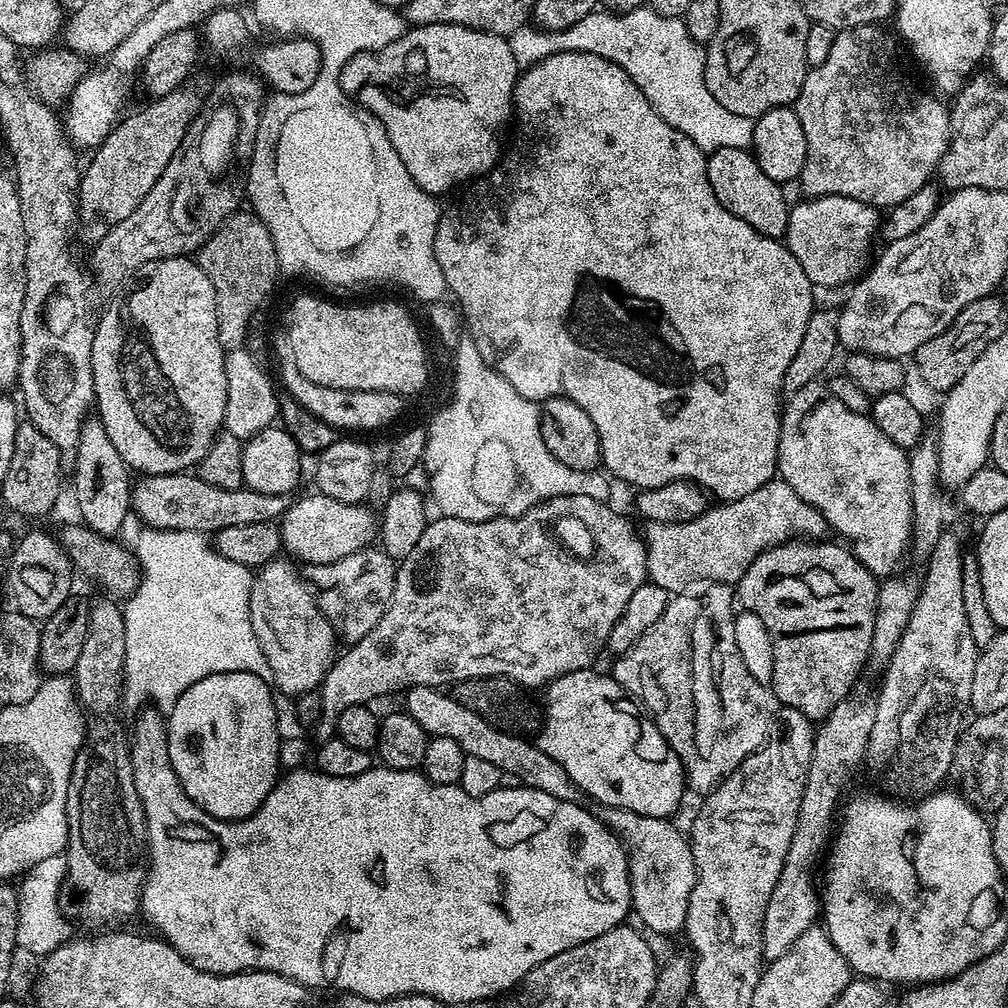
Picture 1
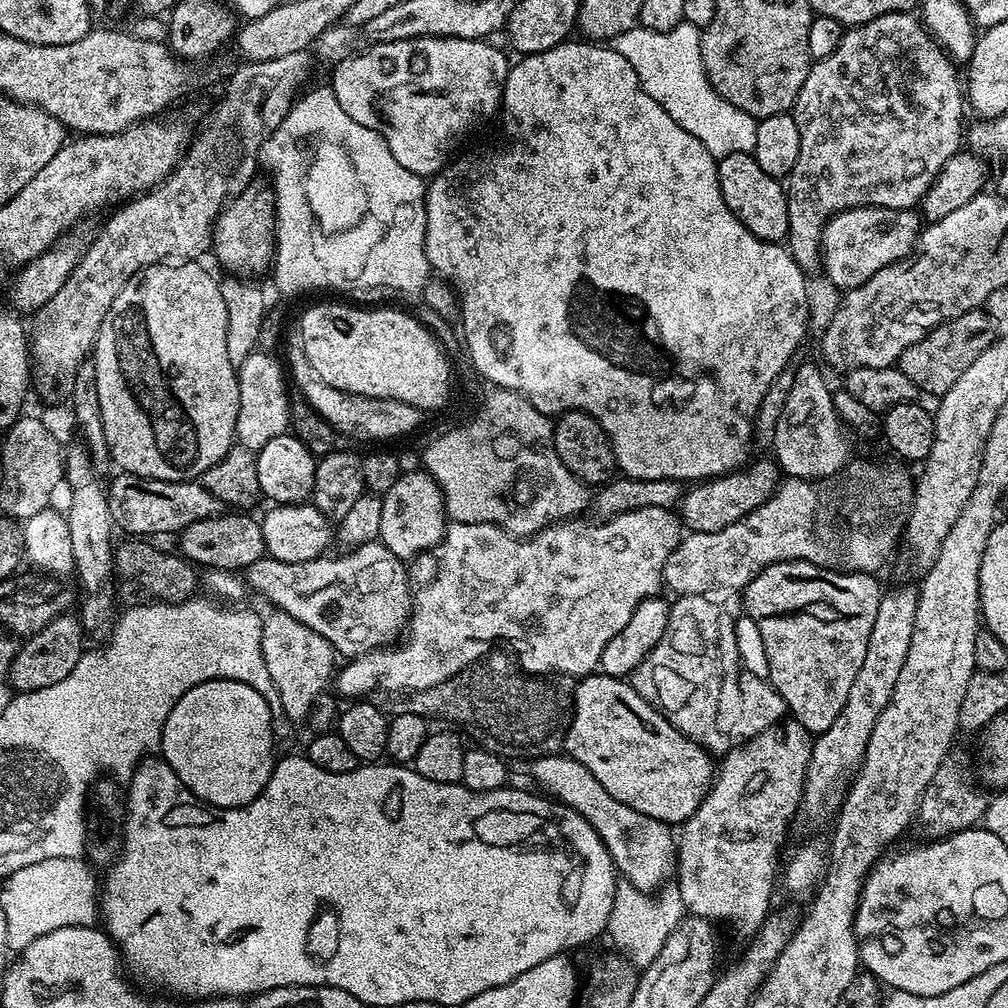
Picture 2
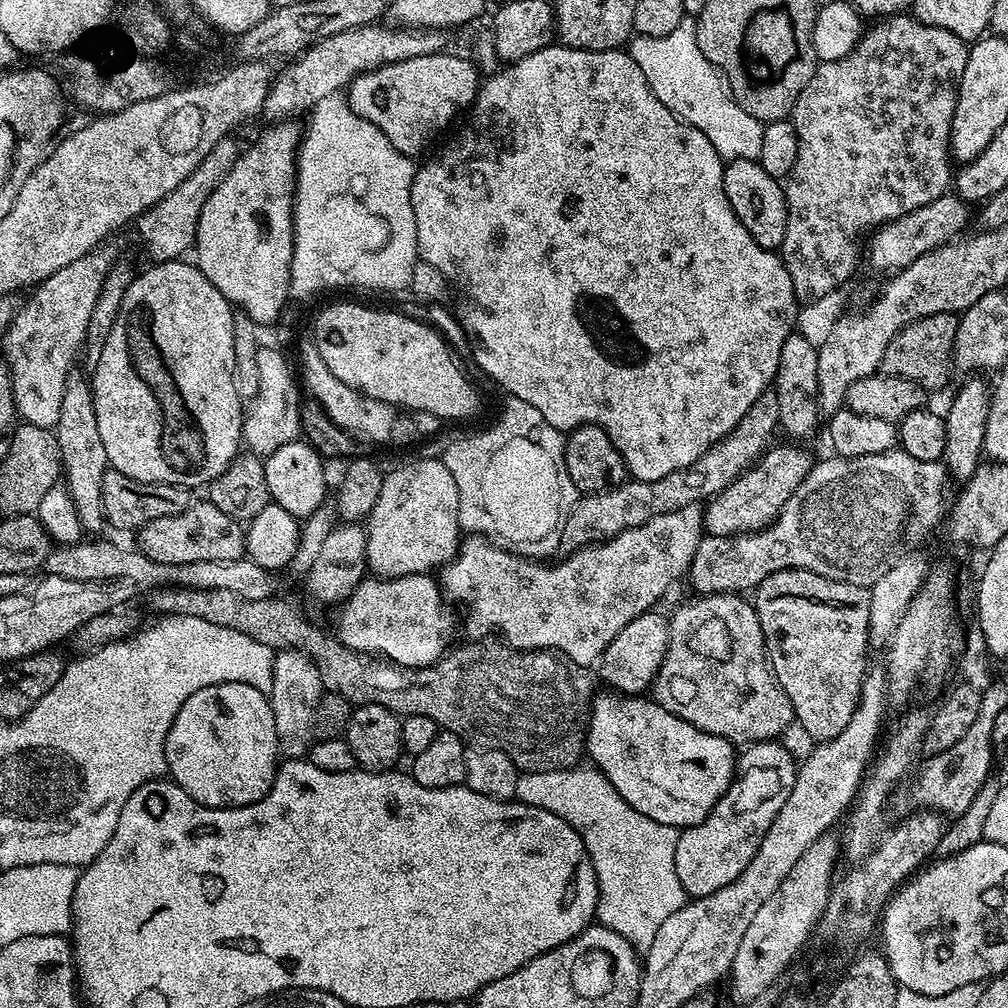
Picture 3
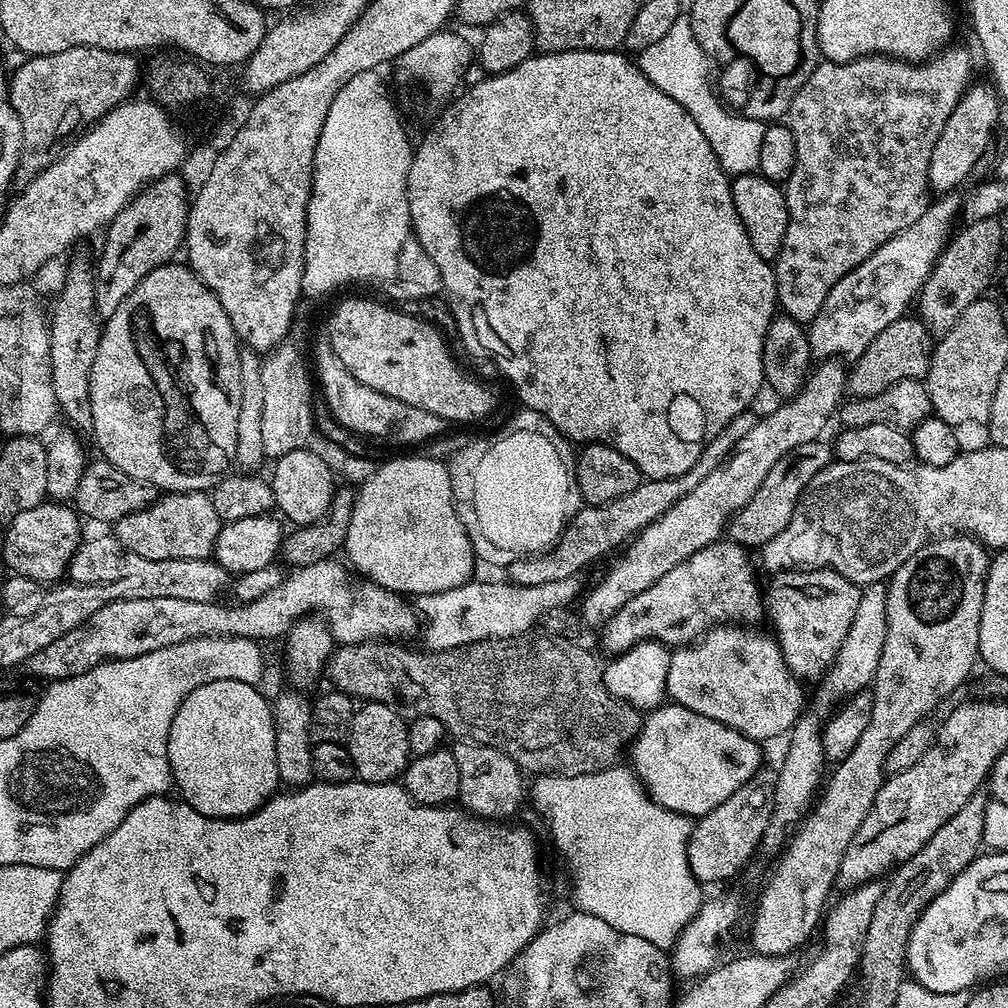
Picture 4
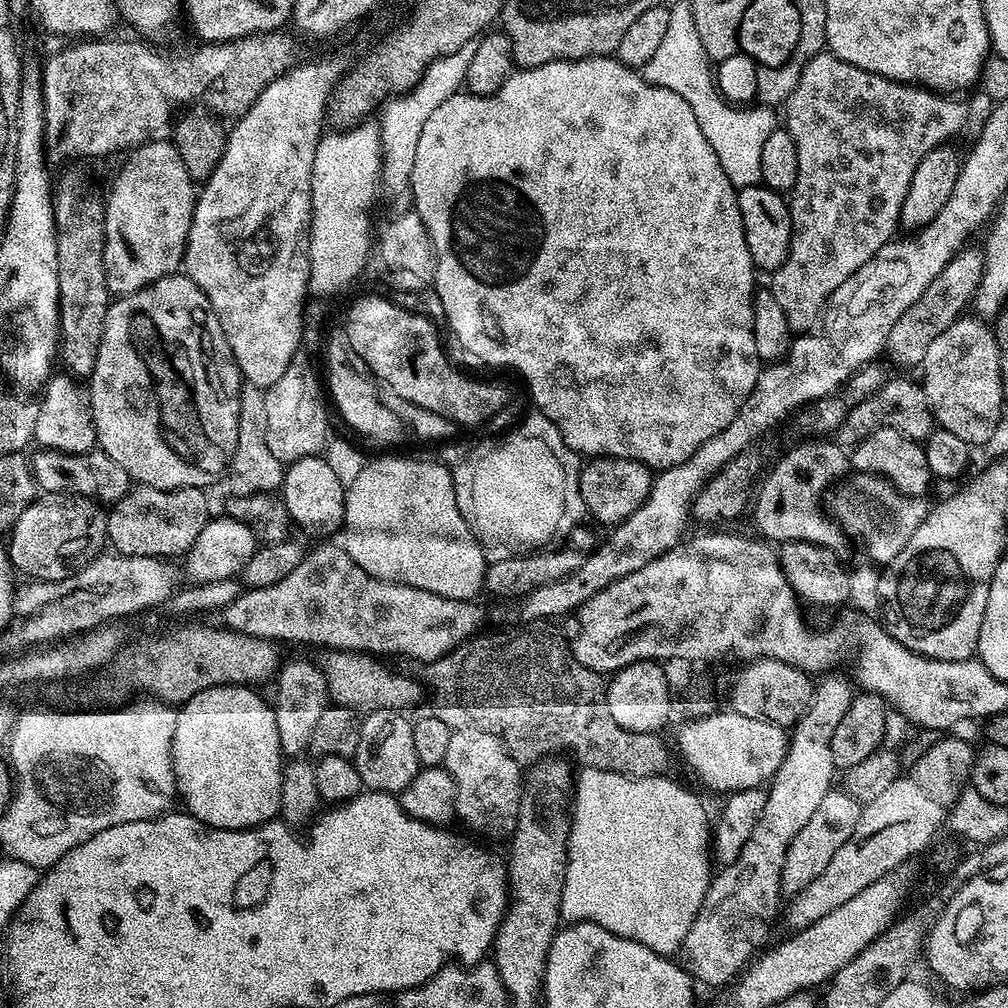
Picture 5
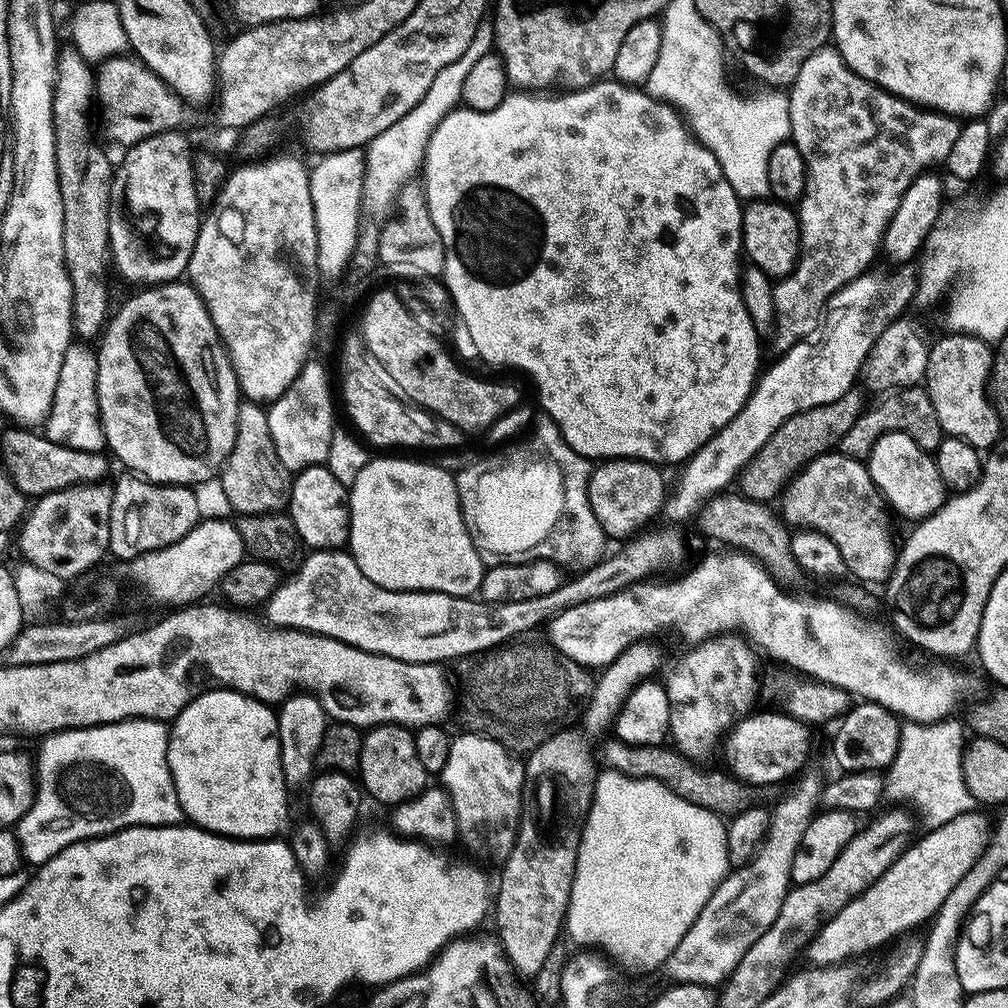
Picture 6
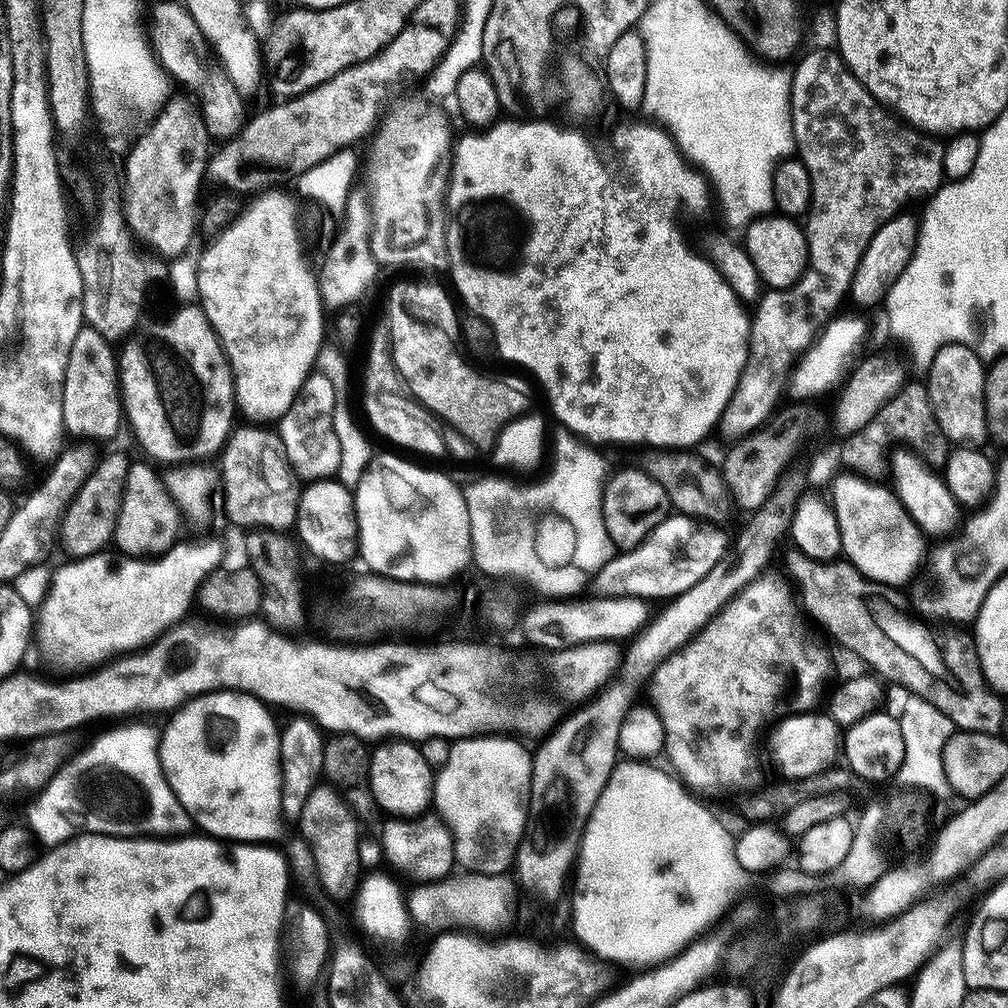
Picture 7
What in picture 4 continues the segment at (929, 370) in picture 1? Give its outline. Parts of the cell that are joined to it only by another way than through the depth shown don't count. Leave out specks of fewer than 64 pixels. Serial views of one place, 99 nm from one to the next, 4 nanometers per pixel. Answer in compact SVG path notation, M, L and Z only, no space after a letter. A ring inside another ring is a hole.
M905 314L899 320L890 322L862 355L851 361L846 372L846 392L849 397L874 398L874 394L882 394L886 386L894 386L894 382L903 380L920 380L927 377L928 359L934 347L930 329L923 320L912 314Z

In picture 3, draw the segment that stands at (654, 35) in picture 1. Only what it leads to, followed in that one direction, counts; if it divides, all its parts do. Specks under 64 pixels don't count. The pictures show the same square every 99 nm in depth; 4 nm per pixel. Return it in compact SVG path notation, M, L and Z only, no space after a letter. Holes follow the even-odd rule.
M685 18L665 37L633 35L626 45L626 51L634 62L638 62L638 70L646 74L646 82L650 82L650 90L673 112L679 120L693 124L706 138L710 138L710 146L718 150L721 160L737 160L750 158L759 160L762 154L762 134L765 121L754 118L738 106L738 102L726 87L726 80L698 50L696 41L695 19Z

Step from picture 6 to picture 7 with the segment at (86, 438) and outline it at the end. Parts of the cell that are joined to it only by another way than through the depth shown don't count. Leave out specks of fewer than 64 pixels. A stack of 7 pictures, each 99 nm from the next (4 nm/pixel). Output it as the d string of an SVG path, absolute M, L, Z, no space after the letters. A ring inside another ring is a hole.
M83 327L70 346L70 358L66 362L66 378L62 390L62 414L64 427L76 438L112 436L120 428L120 369L113 345L98 330Z

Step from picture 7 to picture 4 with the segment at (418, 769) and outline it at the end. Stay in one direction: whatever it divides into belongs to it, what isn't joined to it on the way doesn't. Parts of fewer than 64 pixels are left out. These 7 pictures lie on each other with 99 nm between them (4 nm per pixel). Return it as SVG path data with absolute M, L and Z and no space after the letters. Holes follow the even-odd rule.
M368 702L357 707L346 747L352 755L357 777L375 784L399 781L413 757L408 737L408 720L391 704Z

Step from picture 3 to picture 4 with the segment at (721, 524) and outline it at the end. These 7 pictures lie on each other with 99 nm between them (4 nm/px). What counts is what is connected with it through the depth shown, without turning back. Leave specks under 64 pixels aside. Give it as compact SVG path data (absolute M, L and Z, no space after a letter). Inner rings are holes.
M820 440L806 442L806 446L790 450L790 454L780 459L774 470L770 470L770 474L766 474L766 482L758 486L758 494L754 494L754 498L746 502L743 510L729 520L726 529L727 539L734 544L743 544L749 550L756 550L770 542L770 538L782 534L782 530L786 530L786 522L790 522L801 492L804 491L804 485L812 478L812 473L820 472L827 464L833 463L833 460L833 449L829 445L827 448Z

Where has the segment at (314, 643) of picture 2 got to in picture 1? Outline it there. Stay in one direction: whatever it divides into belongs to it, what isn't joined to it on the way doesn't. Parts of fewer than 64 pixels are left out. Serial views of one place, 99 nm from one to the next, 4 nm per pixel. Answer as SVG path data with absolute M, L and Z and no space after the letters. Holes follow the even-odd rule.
M288 558L272 560L255 573L250 590L250 622L254 626L254 638L258 638L258 646L262 646L262 654L266 654L266 662L270 662L271 681L281 695L293 698L302 693L315 691L323 683L325 674L332 669L332 661L338 655L336 631L320 613L316 596L305 581L305 585L300 581L295 567L297 568L297 565Z

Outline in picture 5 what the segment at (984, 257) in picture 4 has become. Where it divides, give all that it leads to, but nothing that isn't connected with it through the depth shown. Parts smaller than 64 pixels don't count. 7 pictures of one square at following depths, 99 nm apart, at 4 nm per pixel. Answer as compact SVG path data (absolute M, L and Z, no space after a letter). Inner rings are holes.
M979 247L961 248L956 257L944 267L942 274L938 274L938 278L934 278L934 282L926 286L926 294L922 294L922 298L918 298L918 302L914 302L914 306L910 306L910 310L906 310L906 314L902 314L898 322L894 322L888 335L886 356L904 368L912 368L915 364L916 367L923 365L926 346L930 346L930 342L934 342L934 338L938 338L938 334L942 334L946 326L965 315L967 308L964 307L973 303L983 277L983 251Z

